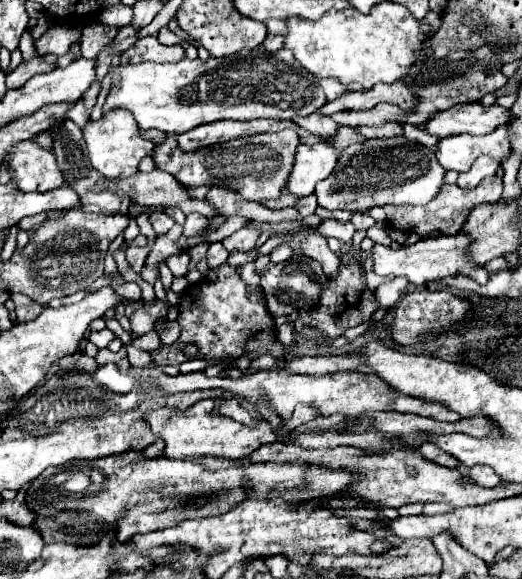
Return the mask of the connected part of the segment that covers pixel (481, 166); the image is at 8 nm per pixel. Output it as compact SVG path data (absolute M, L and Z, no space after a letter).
M482 155L474 161L472 169L468 173L460 173L458 177L458 187L464 187L464 189L472 189L476 187L482 179L490 177L490 175L496 175L496 169L500 167L500 163L496 159L490 159L488 155Z

